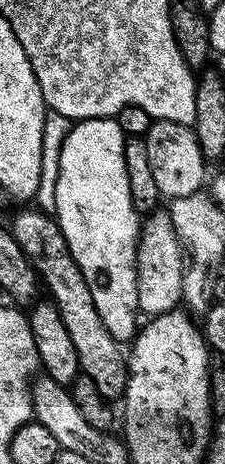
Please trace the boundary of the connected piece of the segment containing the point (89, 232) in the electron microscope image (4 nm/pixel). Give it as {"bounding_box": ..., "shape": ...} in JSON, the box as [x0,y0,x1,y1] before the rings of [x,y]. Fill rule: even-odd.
{"bounding_box":[55,117,142,343],"shape":[[[96,117],[86,121],[76,122],[70,128],[67,139],[61,145],[61,154],[59,155],[59,179],[55,183],[55,220],[57,225],[63,231],[67,239],[67,247],[79,263],[79,271],[83,271],[83,279],[91,287],[91,299],[95,299],[95,311],[99,311],[99,319],[103,319],[103,327],[111,331],[111,335],[118,343],[132,342],[137,336],[139,328],[139,310],[137,308],[137,236],[141,234],[142,218],[139,216],[136,207],[131,203],[131,187],[127,187],[127,167],[123,163],[123,151],[125,150],[125,132],[119,127],[116,117]]]}

